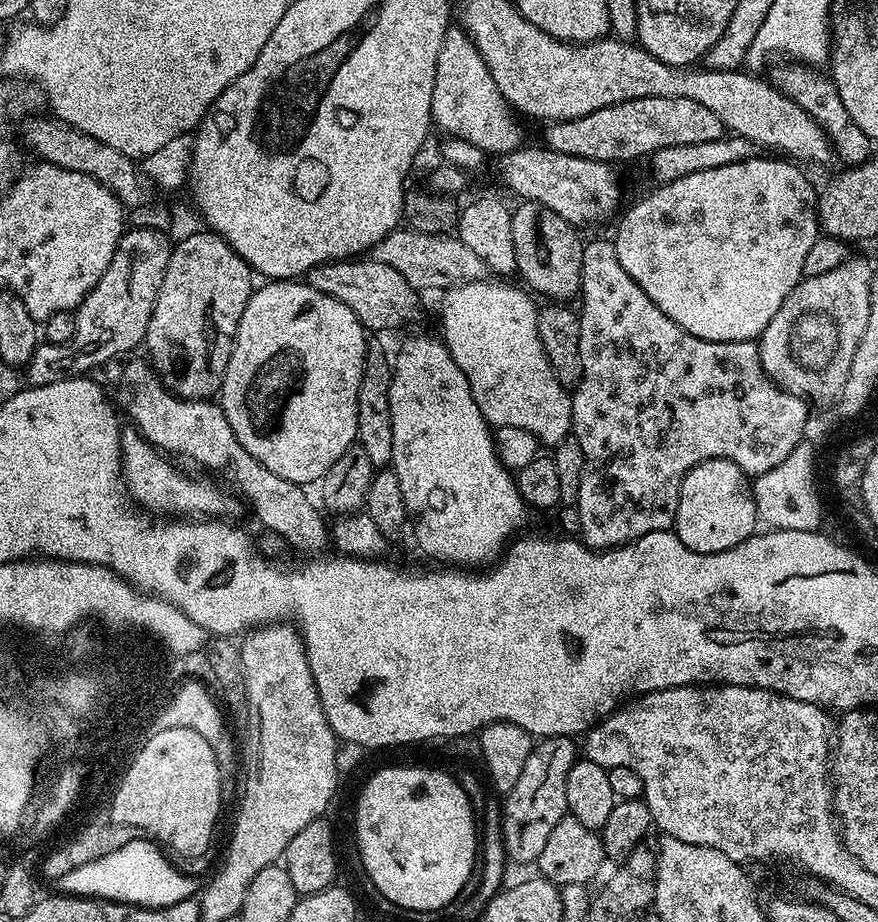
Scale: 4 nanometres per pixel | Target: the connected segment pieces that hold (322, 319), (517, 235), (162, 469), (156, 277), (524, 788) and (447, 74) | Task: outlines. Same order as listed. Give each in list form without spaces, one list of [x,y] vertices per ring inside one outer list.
[[[274,280],[264,282],[264,285],[257,287],[252,297],[246,302],[246,310],[242,310],[242,318],[238,322],[236,337],[232,343],[230,362],[224,371],[224,380],[220,383],[218,403],[224,412],[226,422],[230,424],[230,430],[234,432],[234,438],[241,446],[253,456],[266,470],[278,474],[284,480],[289,480],[301,486],[307,486],[314,478],[326,474],[342,454],[353,447],[356,440],[356,419],[358,418],[358,386],[364,373],[364,358],[370,347],[369,341],[364,341],[366,329],[360,320],[350,310],[350,306],[342,306],[338,298],[330,294],[322,294],[314,290],[306,282],[291,280]]]
[[[533,200],[520,202],[517,208],[511,209],[511,214],[518,276],[525,280],[523,283],[533,293],[536,291],[540,296],[549,296],[547,299],[552,302],[568,302],[572,295],[575,297],[580,291],[585,241],[580,240],[576,233],[579,231],[564,218]]]
[[[134,428],[119,437],[120,472],[133,498],[144,507],[182,518],[234,518],[241,501],[206,480],[196,480],[178,472],[155,445]]]
[[[129,227],[120,237],[114,258],[110,266],[106,266],[106,274],[102,274],[94,290],[90,290],[88,297],[75,309],[74,334],[68,343],[37,343],[32,360],[26,365],[33,385],[52,384],[69,374],[87,373],[84,372],[87,368],[96,368],[131,348],[141,347],[173,245],[170,240],[168,244],[161,231],[139,227]]]
[[[549,736],[541,739],[526,758],[526,764],[522,766],[522,772],[518,774],[518,780],[514,782],[514,786],[503,797],[502,835],[504,838],[505,853],[511,859],[513,856],[514,859],[531,865],[536,857],[540,855],[540,847],[546,842],[550,830],[568,812],[566,778],[578,759],[578,744],[575,744],[576,742],[571,736]]]
[[[449,27],[442,50],[438,50],[432,95],[433,125],[441,128],[445,137],[465,140],[473,148],[483,148],[488,154],[503,154],[521,147],[520,128],[515,118],[474,42],[459,27]]]

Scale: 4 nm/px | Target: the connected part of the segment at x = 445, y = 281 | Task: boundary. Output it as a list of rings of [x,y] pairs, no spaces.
[[[409,226],[397,227],[396,231],[386,234],[370,250],[371,259],[382,262],[386,266],[394,266],[402,278],[411,288],[423,290],[423,288],[440,288],[447,290],[455,288],[457,284],[483,280],[489,275],[490,269],[470,246],[460,241],[459,235],[434,233],[420,233]]]

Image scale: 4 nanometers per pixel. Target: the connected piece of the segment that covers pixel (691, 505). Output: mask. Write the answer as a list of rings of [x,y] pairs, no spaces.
[[[703,460],[698,466],[690,469],[680,479],[678,510],[674,531],[676,537],[690,550],[695,552],[721,552],[726,548],[738,546],[757,531],[758,501],[752,497],[752,486],[749,477],[734,462],[729,460]]]

